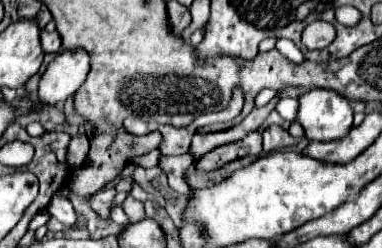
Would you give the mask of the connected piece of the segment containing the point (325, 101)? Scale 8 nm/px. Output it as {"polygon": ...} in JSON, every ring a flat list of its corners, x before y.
{"polygon":[[309,89,297,101,299,101,299,109,297,109,295,123,299,123,305,129,307,139,333,141,349,133,353,125,353,109,351,109,351,101,341,97,341,93,331,91,331,89]]}

